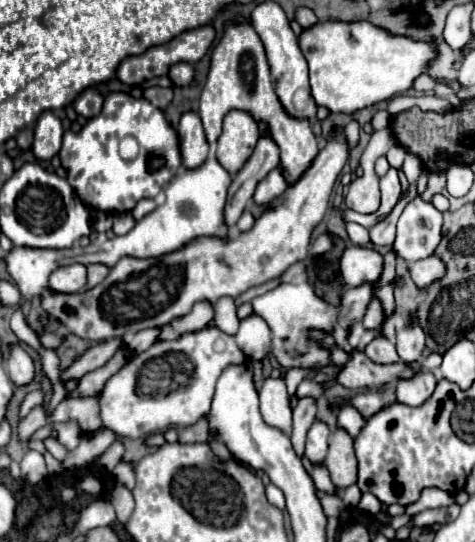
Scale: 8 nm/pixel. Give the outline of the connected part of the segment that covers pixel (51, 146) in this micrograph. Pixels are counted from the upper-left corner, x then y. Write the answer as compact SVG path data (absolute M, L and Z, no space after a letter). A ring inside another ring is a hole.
M45 111L35 125L35 135L31 145L33 155L37 159L51 159L61 149L61 137L63 137L61 119L51 115L51 111Z

